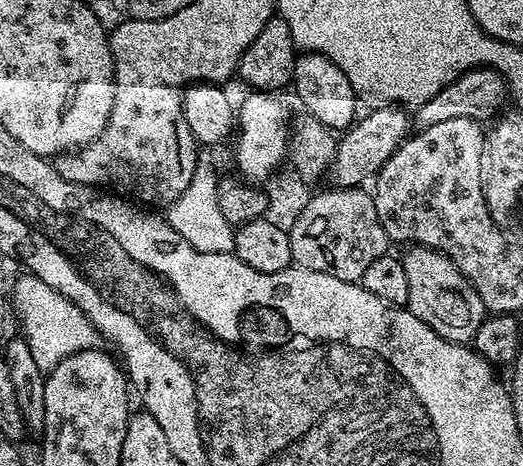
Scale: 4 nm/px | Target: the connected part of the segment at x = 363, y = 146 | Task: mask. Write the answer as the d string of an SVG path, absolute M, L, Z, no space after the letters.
M392 104L372 110L375 110L372 114L364 113L354 125L342 131L341 137L336 141L335 155L329 171L332 187L359 188L370 183L380 168L387 163L389 156L393 156L393 152L397 152L400 144L409 137L413 122L406 109Z

